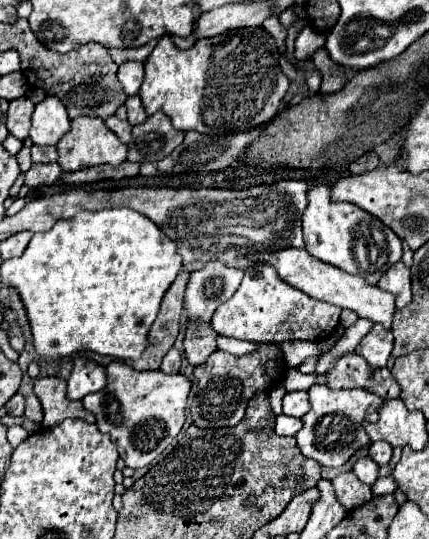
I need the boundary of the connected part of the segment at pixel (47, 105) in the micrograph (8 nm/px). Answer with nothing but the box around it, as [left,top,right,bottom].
[29,96,69,146]

